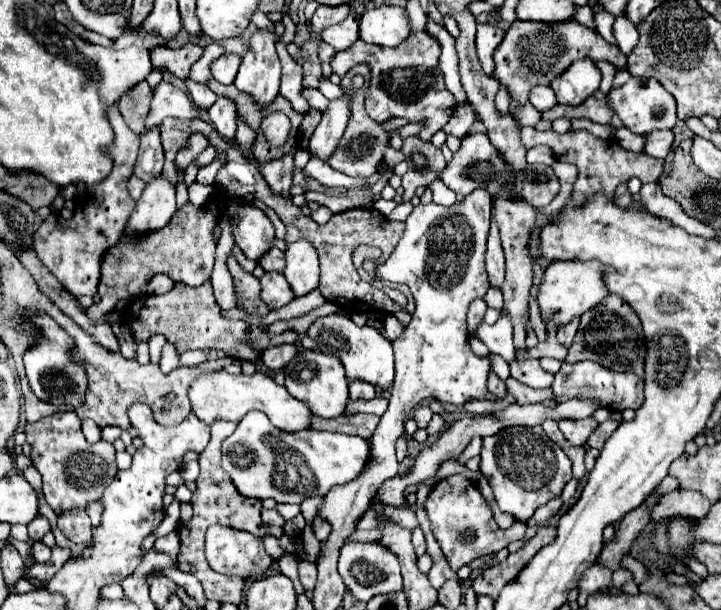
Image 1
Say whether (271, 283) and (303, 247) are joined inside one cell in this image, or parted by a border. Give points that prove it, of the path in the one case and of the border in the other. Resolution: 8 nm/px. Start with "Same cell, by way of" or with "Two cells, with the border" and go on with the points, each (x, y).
Two cells, with the border (284, 273), (285, 279), (288, 281), (289, 287), (292, 289), (293, 295), (295, 297)

